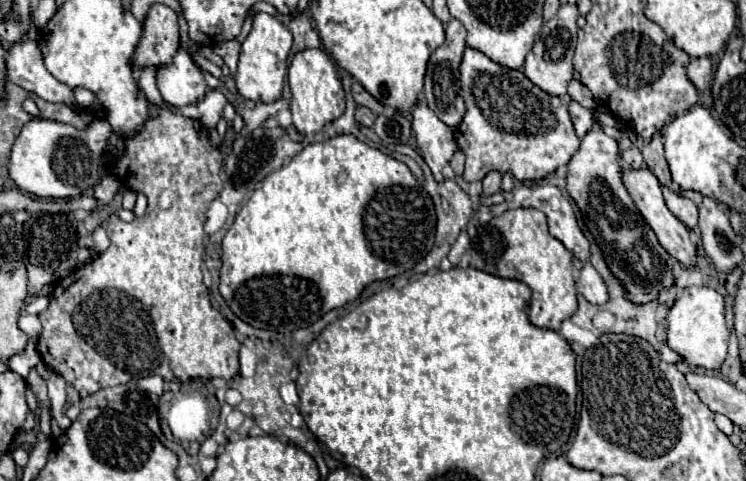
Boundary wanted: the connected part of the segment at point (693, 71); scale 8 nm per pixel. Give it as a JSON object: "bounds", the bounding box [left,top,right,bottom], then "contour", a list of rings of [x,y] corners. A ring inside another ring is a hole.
{"bounds":[688,58,714,90],"contour":[[[690,58],[688,78],[690,78],[690,82],[696,86],[696,90],[708,88],[708,86],[712,84],[712,78],[714,78],[710,58]]]}

